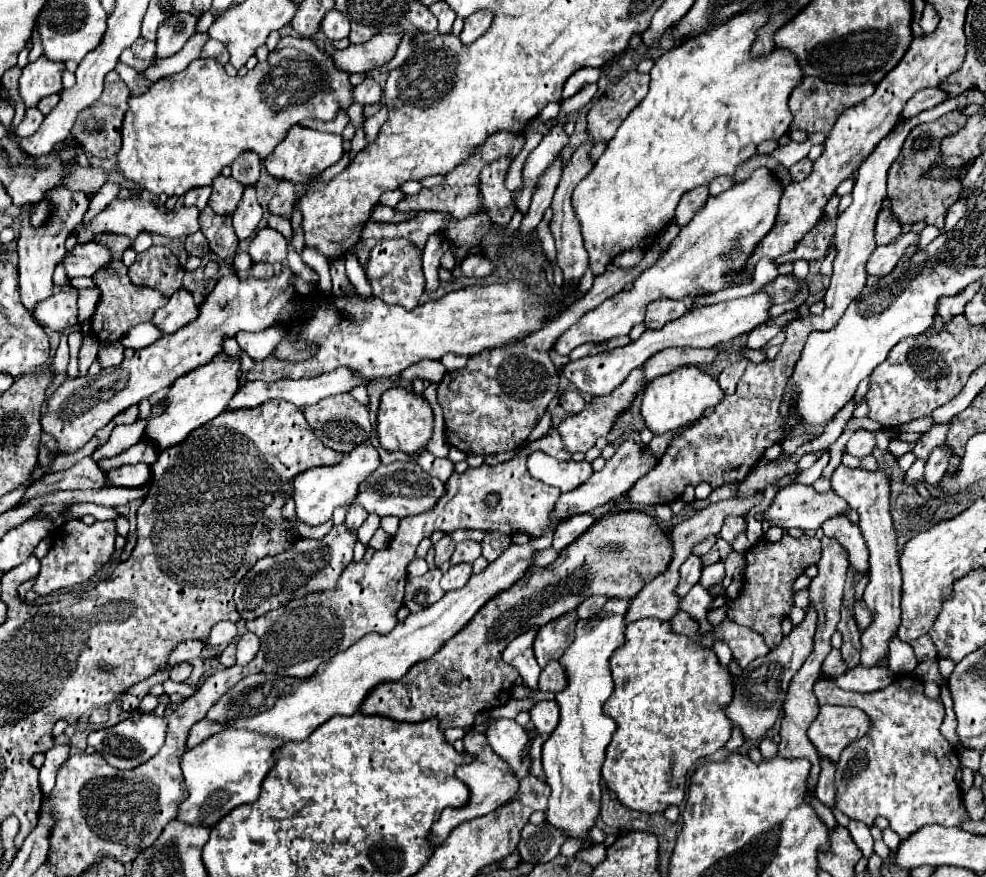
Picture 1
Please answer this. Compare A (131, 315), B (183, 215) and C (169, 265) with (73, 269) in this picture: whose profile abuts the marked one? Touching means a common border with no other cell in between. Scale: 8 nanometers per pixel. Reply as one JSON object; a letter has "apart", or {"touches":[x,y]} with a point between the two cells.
{"A":{"touches":[110,250]},"B":{"touches":[85,242]},"C":"apart"}

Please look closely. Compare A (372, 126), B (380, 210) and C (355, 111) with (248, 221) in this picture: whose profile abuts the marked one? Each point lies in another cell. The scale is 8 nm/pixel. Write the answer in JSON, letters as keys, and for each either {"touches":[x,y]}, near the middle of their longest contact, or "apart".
{"A":"apart","B":"apart","C":"apart"}

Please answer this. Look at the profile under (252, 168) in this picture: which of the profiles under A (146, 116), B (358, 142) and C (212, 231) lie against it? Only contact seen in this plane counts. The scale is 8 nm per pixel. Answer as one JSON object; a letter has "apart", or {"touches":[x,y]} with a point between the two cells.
{"A":{"touches":[247,152]},"B":"apart","C":"apart"}

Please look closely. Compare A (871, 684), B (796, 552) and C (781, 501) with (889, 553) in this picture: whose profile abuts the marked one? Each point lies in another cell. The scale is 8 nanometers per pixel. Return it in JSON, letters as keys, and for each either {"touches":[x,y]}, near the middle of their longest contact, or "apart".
{"A":{"touches":[867,666]},"B":"apart","C":{"touches":[841,497]}}

